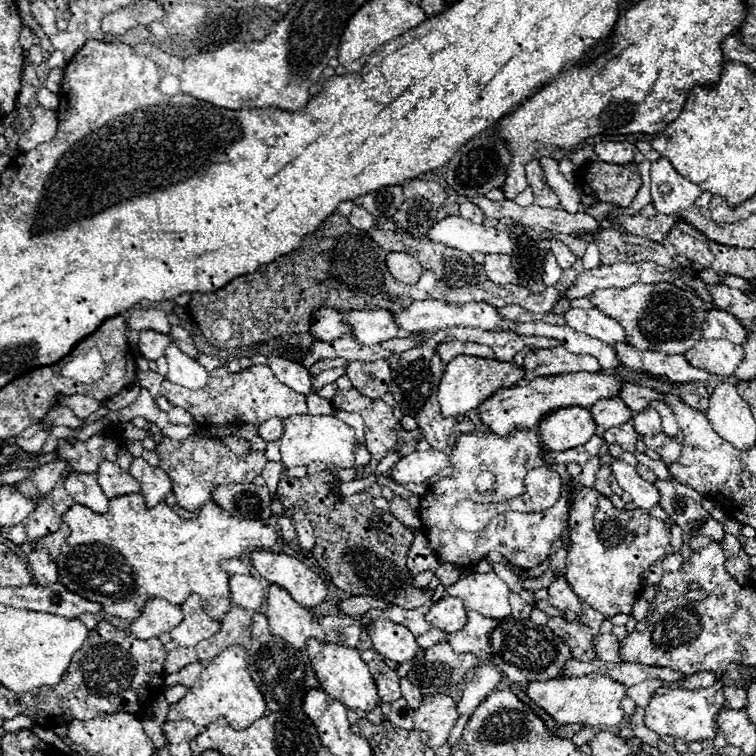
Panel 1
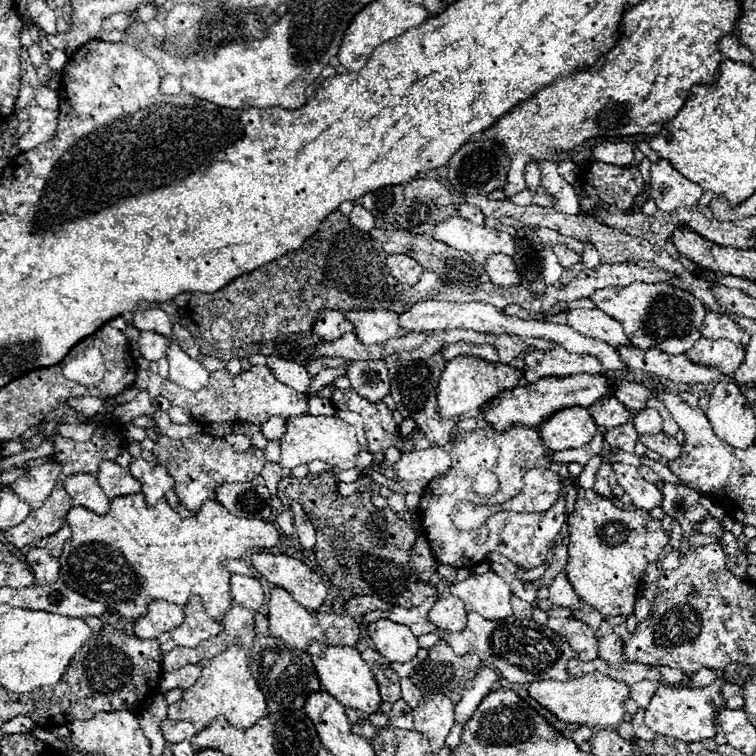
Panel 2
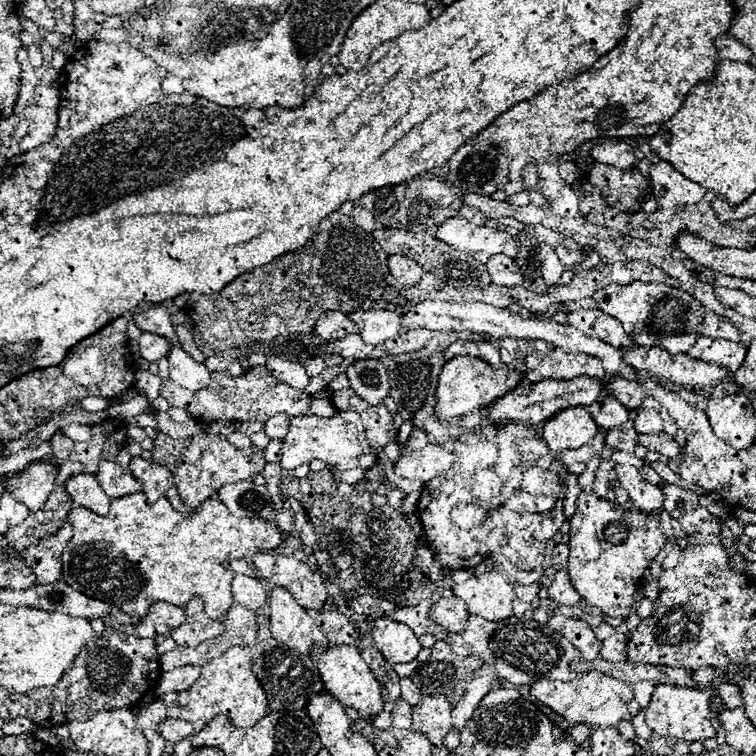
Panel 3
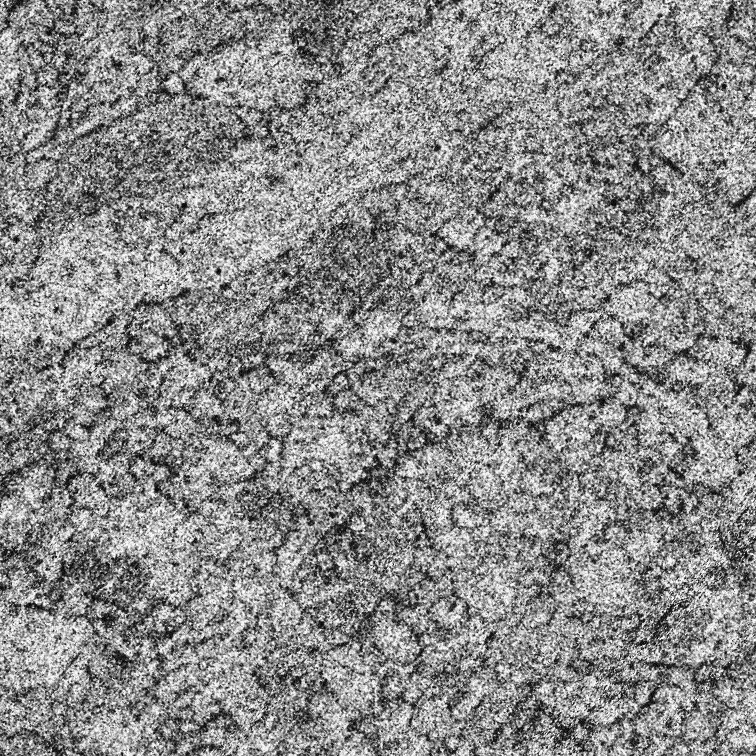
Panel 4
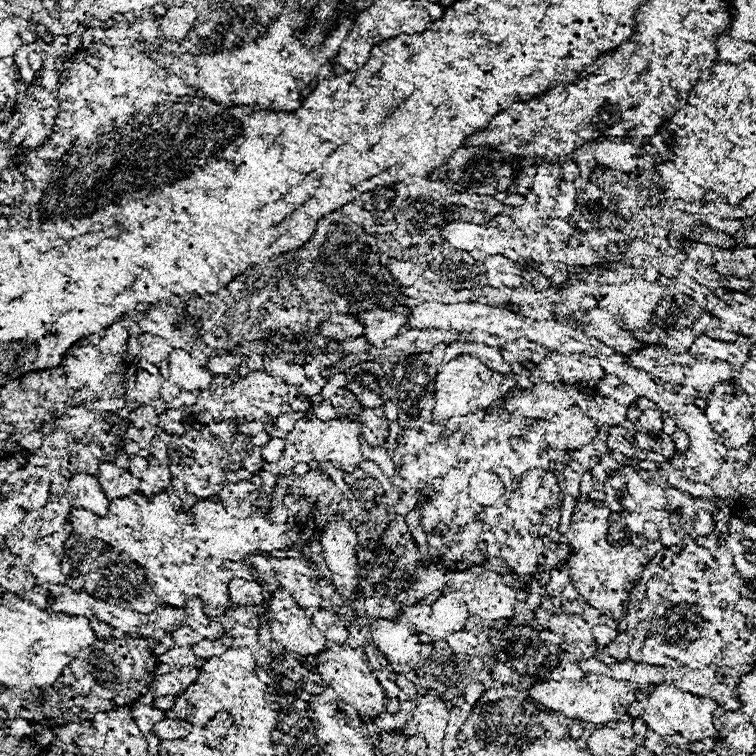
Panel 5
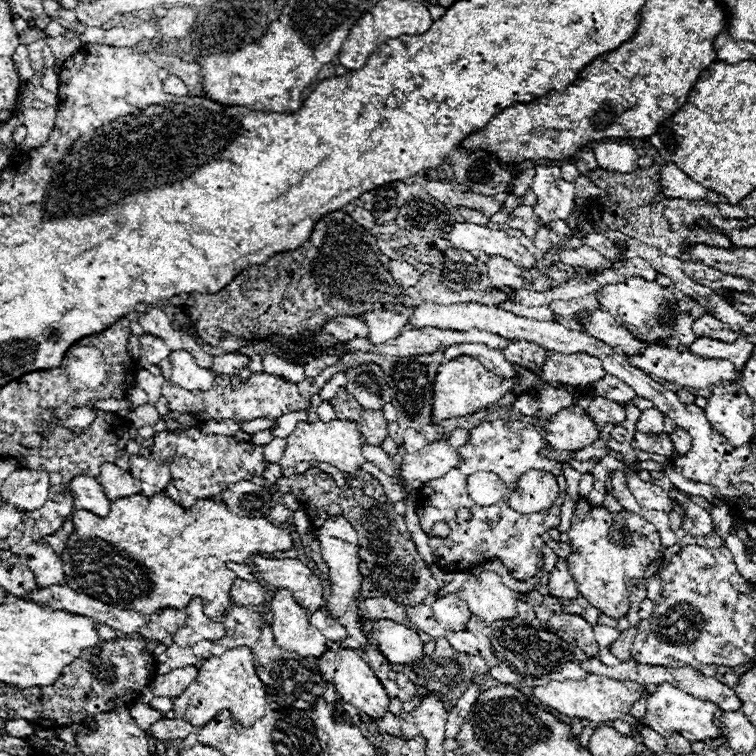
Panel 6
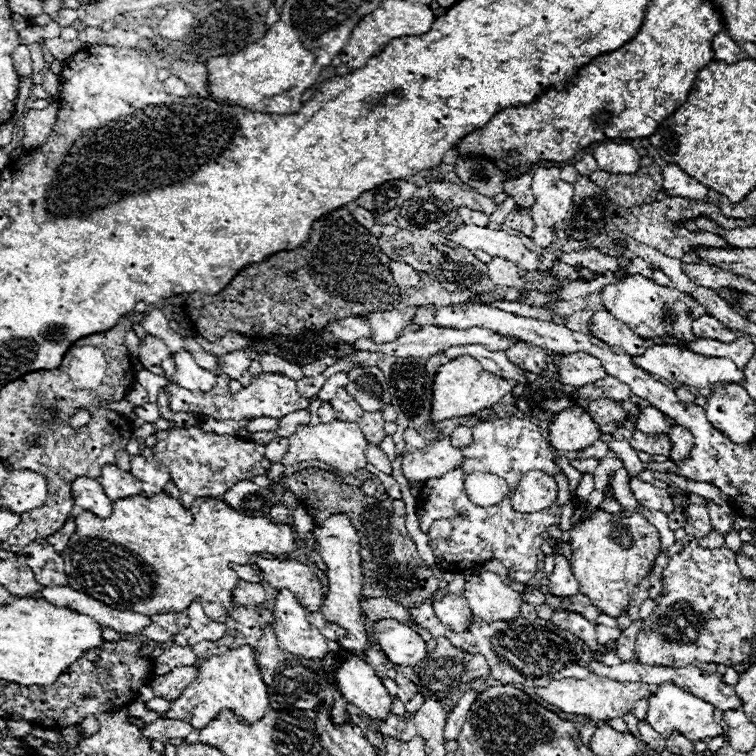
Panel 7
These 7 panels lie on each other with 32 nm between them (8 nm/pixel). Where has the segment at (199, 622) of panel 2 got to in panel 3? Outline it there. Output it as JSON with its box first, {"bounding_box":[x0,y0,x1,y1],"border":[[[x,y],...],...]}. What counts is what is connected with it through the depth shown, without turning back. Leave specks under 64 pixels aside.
{"bounding_box":[170,596,222,648],"border":[[[192,596],[186,602],[184,612],[186,612],[186,620],[176,630],[170,632],[172,640],[178,646],[192,646],[194,648],[202,640],[208,640],[208,638],[214,638],[214,636],[222,634],[222,624],[212,620],[204,612],[204,604],[202,604],[200,596]]]}

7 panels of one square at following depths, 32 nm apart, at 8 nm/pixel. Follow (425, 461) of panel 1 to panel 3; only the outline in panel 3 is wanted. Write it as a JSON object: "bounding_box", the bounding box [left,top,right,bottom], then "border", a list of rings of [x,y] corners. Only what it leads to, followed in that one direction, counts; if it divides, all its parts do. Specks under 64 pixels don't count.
{"bounding_box":[394,444,452,480],"border":[[[428,444],[422,450],[410,452],[394,462],[394,472],[402,478],[422,478],[432,480],[452,466],[452,452],[440,444]]]}

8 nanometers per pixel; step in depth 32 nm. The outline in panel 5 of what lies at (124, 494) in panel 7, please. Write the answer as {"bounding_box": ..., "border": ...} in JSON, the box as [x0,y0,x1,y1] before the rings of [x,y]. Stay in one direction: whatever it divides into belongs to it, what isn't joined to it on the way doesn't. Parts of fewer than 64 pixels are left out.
{"bounding_box":[98,462,140,498],"border":[[[114,462],[100,464],[98,480],[110,498],[122,498],[122,496],[140,492],[140,480],[136,476],[132,476],[126,468],[120,468]]]}

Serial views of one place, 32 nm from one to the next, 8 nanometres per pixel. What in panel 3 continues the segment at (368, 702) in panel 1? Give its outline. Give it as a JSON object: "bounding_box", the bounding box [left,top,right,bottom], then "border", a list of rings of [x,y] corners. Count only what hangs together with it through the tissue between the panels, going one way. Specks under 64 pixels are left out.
{"bounding_box":[316,646,382,714],"border":[[[336,646],[336,648],[326,648],[326,660],[316,660],[320,680],[324,688],[342,704],[352,706],[358,712],[364,714],[376,714],[382,710],[382,694],[380,694],[380,684],[374,678],[370,666],[364,662],[362,654],[354,646]]]}

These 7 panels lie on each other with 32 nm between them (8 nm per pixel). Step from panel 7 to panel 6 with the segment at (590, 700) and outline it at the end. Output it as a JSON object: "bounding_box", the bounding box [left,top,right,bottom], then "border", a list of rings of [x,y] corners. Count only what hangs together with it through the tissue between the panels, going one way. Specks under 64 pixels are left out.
{"bounding_box":[534,674,650,722],"border":[[[588,674],[584,680],[550,680],[546,686],[534,688],[534,696],[538,696],[542,702],[558,708],[568,716],[588,718],[592,722],[610,722],[610,720],[622,718],[626,712],[630,712],[636,700],[646,698],[648,694],[650,692],[646,690],[644,684],[622,682],[622,680],[614,680],[598,674]]]}

